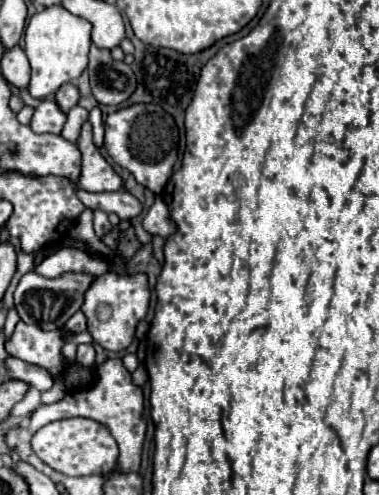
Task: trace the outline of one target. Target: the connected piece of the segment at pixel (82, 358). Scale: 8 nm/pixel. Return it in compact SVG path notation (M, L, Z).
M79 345L77 363L85 365L85 367L91 367L95 363L95 349L93 349L93 345Z

